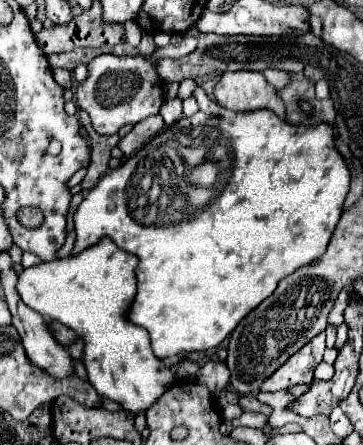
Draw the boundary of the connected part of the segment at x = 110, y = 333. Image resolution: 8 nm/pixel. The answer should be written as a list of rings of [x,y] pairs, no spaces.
[[[104,236],[102,242],[76,256],[40,262],[26,268],[18,278],[18,294],[26,306],[46,320],[62,322],[84,342],[82,364],[94,390],[134,414],[150,408],[174,382],[170,368],[154,356],[148,332],[128,318],[130,302],[138,290],[136,266],[134,254],[124,252]]]

